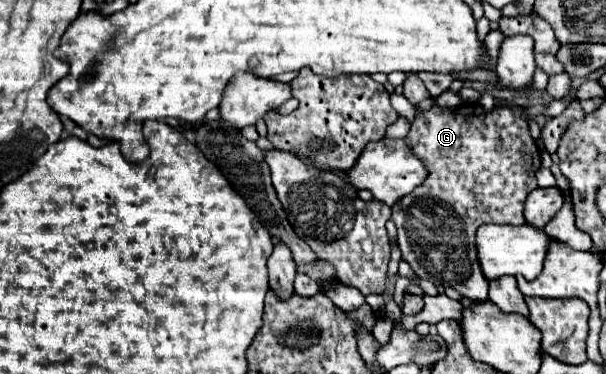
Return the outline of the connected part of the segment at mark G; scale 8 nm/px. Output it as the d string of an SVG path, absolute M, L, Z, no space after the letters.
M464 104L460 108L434 106L428 112L416 112L416 120L404 142L414 156L420 156L428 168L428 178L392 206L402 258L412 266L416 276L428 278L436 286L452 288L468 300L488 300L488 280L480 272L474 234L482 224L524 224L522 208L526 196L538 186L536 170L540 160L540 150L530 136L528 122L516 118L508 106L498 106L490 112L480 104Z

